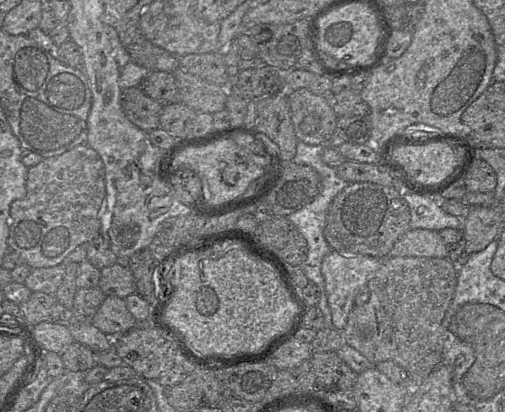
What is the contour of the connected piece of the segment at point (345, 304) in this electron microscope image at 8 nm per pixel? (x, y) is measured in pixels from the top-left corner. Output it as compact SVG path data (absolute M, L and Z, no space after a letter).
M330 251L323 259L321 273L325 281L327 302L331 310L333 326L338 331L343 331L348 316L355 307L354 299L357 293L367 287L368 281L381 267L383 258L368 255L343 256L336 251Z

